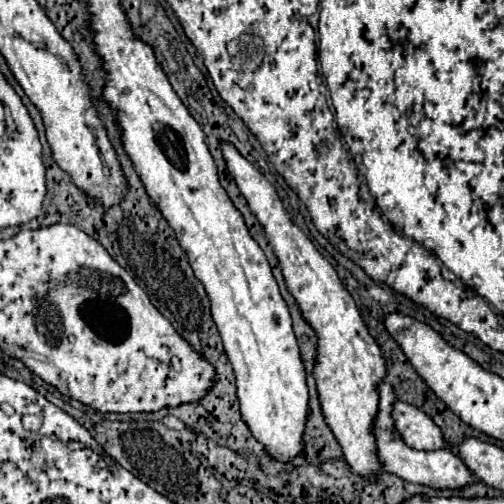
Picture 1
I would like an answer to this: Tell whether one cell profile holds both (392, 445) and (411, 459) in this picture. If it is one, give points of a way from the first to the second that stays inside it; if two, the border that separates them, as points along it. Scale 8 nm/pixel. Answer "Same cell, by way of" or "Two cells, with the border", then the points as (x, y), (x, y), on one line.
Same cell, by way of (402, 453)

